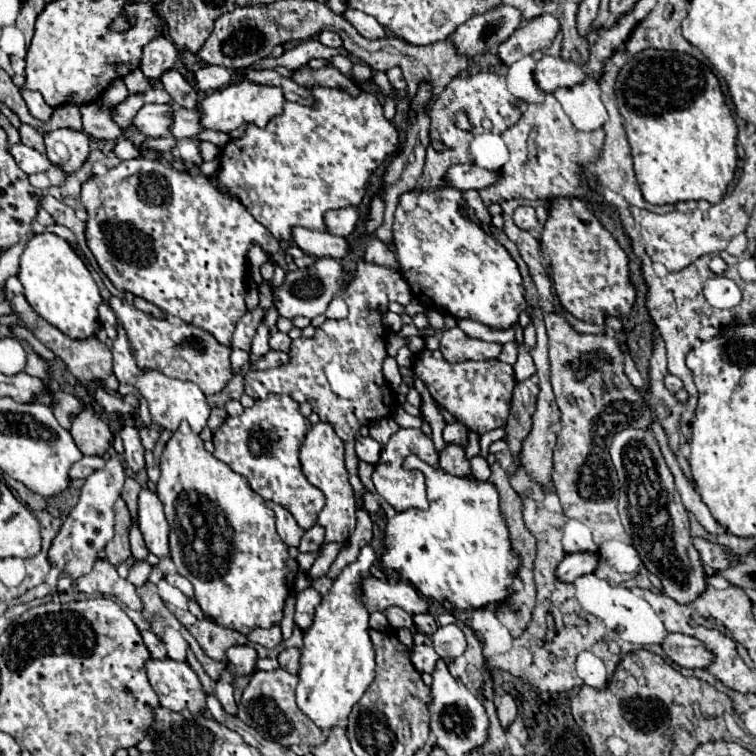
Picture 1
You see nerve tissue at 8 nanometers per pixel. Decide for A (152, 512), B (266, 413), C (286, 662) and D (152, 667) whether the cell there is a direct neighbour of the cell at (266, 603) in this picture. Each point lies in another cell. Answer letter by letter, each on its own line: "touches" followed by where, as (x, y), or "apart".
A: touches (167, 522)
B: touches (239, 475)
C: apart
D: apart

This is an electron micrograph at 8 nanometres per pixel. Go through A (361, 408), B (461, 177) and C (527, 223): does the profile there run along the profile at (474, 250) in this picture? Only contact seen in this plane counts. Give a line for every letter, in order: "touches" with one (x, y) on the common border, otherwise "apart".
A: touches (405, 281)
B: touches (456, 188)
C: apart

